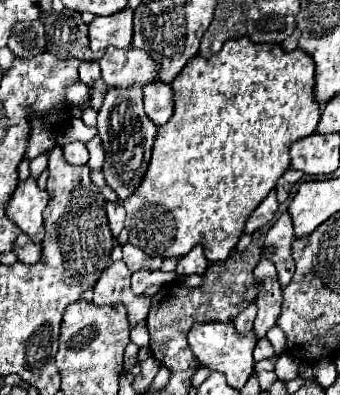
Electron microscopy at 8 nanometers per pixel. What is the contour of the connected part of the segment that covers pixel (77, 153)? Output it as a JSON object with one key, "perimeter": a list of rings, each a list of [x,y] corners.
{"perimeter":[[[72,141],[68,145],[64,145],[64,159],[70,165],[86,165],[88,163],[88,151],[86,145],[80,141]]]}

